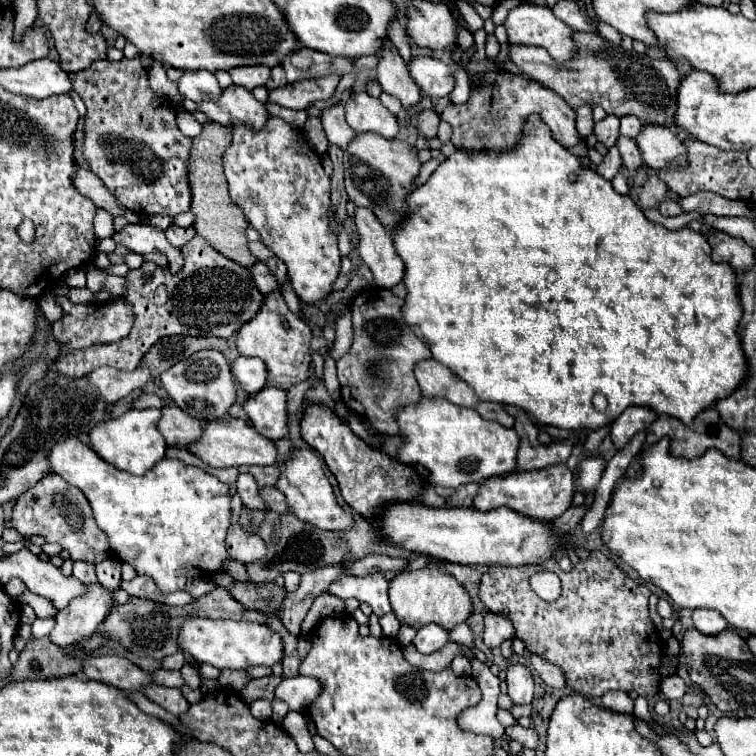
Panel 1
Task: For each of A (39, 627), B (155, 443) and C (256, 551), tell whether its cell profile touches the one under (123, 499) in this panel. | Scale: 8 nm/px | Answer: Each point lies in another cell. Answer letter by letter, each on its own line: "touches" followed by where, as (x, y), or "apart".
A: apart
B: touches (117, 467)
C: touches (227, 529)

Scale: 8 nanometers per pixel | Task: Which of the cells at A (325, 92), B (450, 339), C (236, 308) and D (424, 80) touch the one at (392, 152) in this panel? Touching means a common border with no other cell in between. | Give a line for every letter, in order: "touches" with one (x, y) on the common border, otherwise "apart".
A: apart
B: touches (405, 215)
C: apart
D: apart

